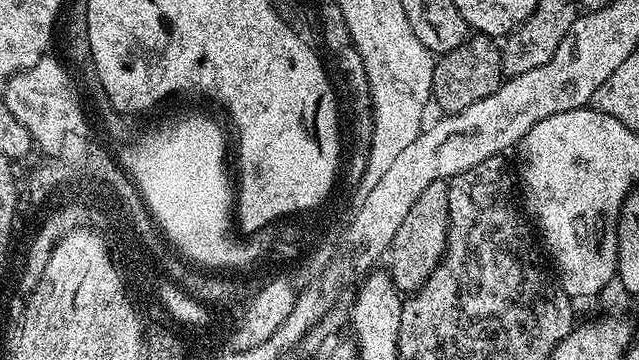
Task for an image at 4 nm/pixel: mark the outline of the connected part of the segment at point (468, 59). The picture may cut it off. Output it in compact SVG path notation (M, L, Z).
M474 34L459 49L448 51L433 64L433 99L445 113L462 111L483 97L491 97L502 82L501 49L487 35Z

